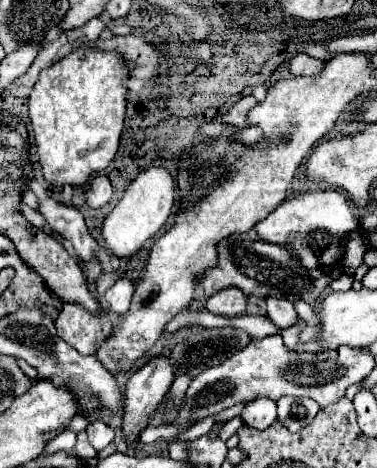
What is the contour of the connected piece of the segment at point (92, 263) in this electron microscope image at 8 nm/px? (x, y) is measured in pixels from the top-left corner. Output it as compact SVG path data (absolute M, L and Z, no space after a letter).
M97 259L83 261L83 269L85 269L85 273L87 273L87 281L95 281L95 279L103 273L103 269L101 269L101 265L99 265Z

